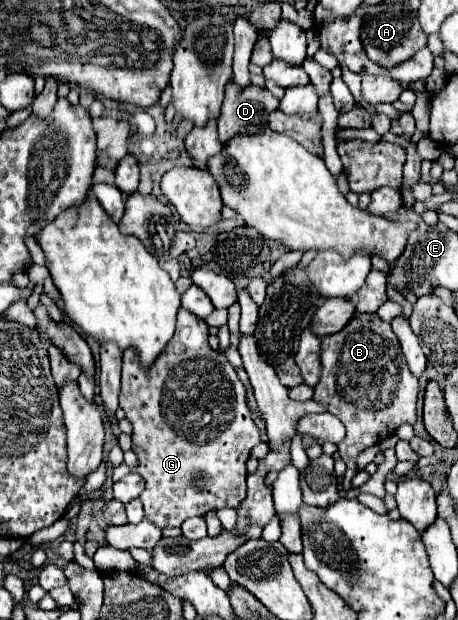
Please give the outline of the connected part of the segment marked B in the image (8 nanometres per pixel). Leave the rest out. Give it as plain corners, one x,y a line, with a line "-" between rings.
355,314
355,318
341,332
325,336
321,340
321,362
323,362
323,374
321,374
321,382
315,388
313,400
321,402
347,428
347,436
339,444
339,456
347,464
347,472
343,476
343,490
349,490
351,480
357,474
357,464
355,464
357,456
365,448
379,444
381,436
391,436
397,430
397,426
405,422
415,424
419,380
409,372
409,366
405,364
405,356
401,352
397,336
391,330
391,324
383,322
377,314

